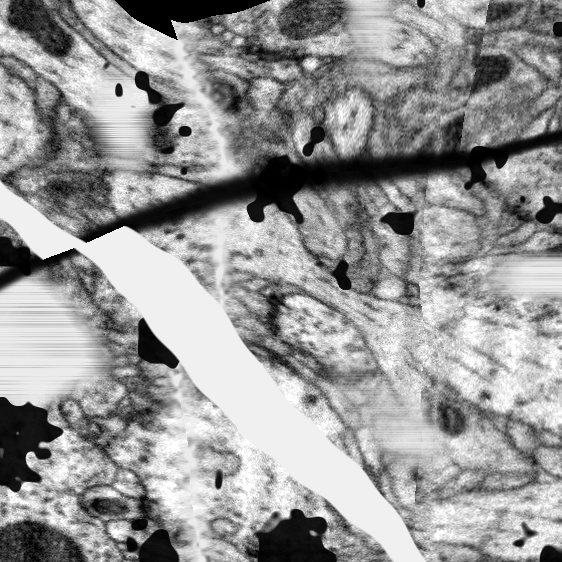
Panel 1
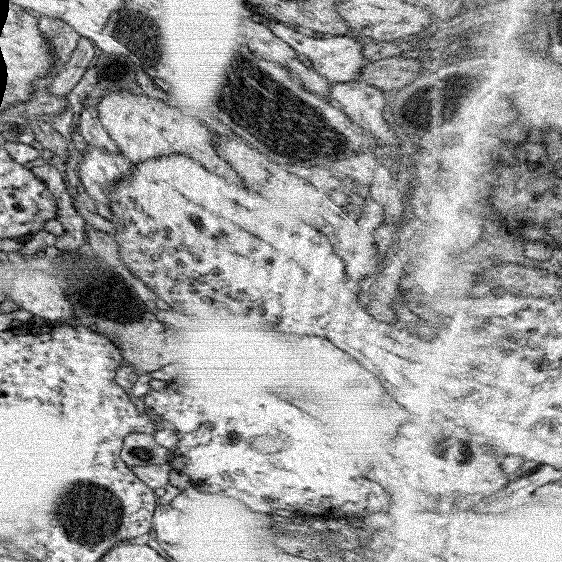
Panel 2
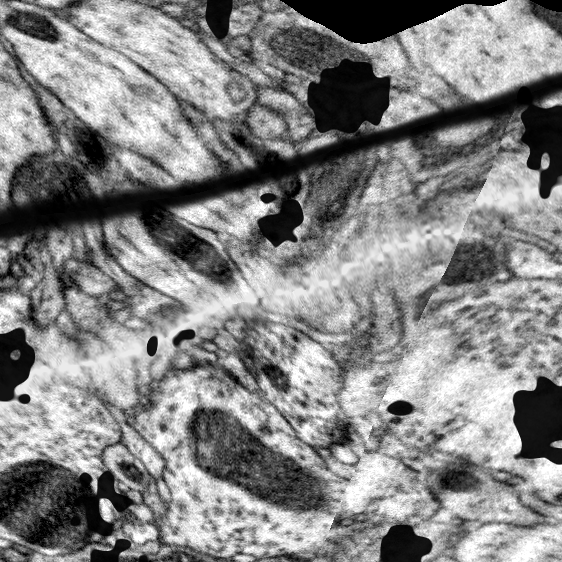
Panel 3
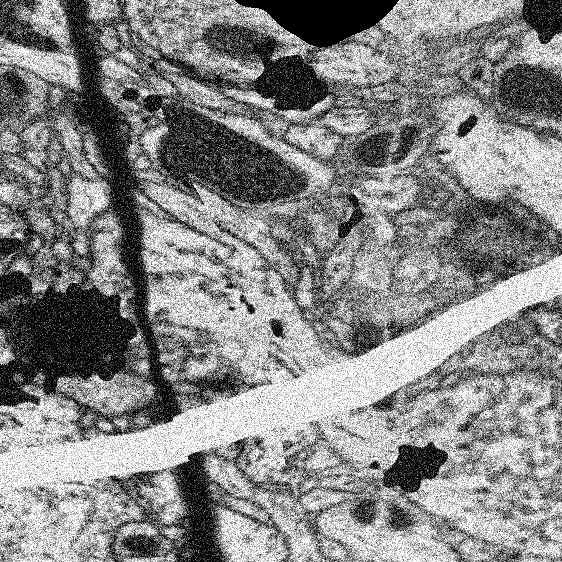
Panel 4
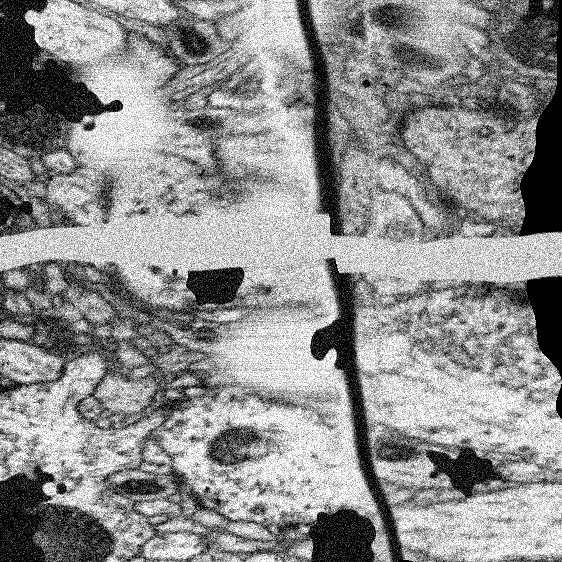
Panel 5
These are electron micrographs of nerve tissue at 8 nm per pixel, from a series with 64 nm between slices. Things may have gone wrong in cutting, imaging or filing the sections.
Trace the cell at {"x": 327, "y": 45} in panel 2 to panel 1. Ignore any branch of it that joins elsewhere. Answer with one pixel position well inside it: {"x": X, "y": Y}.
{"x": 352, "y": 124}

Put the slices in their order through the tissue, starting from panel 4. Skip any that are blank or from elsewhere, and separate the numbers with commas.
4, 2, 1, 5, 3

